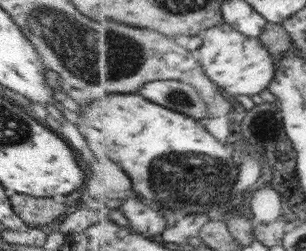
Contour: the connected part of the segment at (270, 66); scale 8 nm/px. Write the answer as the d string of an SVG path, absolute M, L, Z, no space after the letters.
M227 22L203 31L200 36L204 43L196 53L207 74L220 87L234 95L259 95L270 89L277 75L277 63L271 48L262 38L247 37Z

